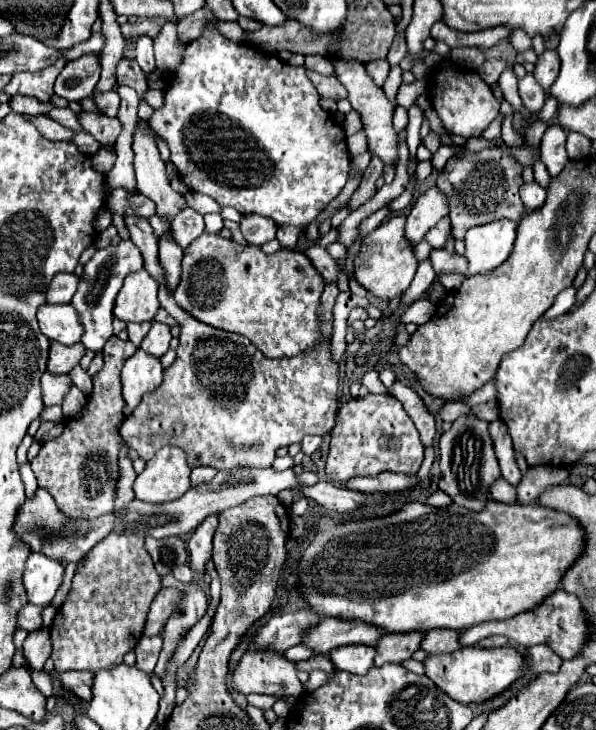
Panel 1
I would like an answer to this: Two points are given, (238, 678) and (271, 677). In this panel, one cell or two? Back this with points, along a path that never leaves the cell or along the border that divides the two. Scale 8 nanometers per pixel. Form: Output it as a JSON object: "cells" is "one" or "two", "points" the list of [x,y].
{"cells":"one","points":[[256,675],[264,667]]}

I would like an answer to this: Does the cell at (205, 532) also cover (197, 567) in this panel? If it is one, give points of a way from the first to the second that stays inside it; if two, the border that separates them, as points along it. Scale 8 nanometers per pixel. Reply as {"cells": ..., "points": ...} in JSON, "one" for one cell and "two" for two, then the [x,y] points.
{"cells":"one","points":[[201,551]]}

